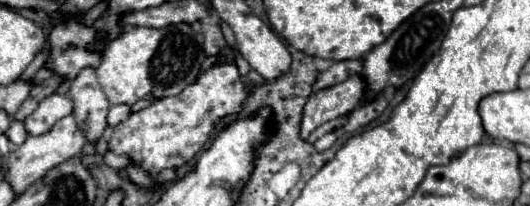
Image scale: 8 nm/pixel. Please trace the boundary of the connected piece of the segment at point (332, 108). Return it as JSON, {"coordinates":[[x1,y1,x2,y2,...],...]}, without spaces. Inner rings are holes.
{"coordinates":[[353,75,351,79,337,83,335,87,327,87,317,91,309,97,303,109,303,123,301,123,301,137,307,139,313,129,319,125,337,119,339,115,351,113,361,99,367,95,367,83,361,75]]}

